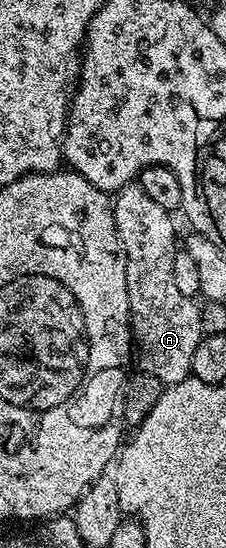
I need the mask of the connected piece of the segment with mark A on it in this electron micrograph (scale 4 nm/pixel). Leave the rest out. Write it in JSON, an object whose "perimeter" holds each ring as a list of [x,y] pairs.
{"perimeter":[[[130,183],[117,190],[113,201],[113,218],[117,234],[125,248],[127,259],[127,299],[129,300],[129,328],[133,331],[135,353],[141,356],[140,372],[155,375],[162,386],[168,387],[186,381],[193,372],[191,359],[195,359],[195,347],[199,347],[202,339],[201,310],[198,302],[192,297],[179,292],[175,287],[174,264],[175,255],[179,252],[177,245],[177,229],[173,226],[174,214],[168,209],[159,207],[147,191],[143,191],[140,183]]]}

